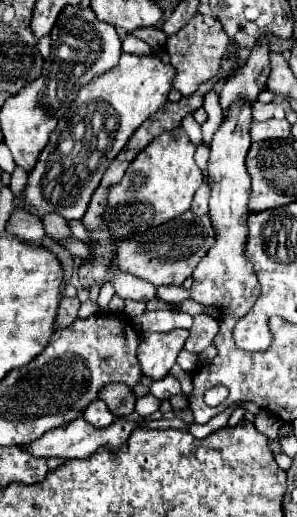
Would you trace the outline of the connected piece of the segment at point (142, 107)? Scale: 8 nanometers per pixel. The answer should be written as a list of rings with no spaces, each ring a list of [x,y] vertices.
[[[122,54],[112,70],[80,88],[70,110],[50,134],[50,142],[42,150],[38,164],[28,174],[24,200],[16,202],[16,206],[36,216],[56,212],[66,220],[82,220],[108,162],[126,146],[142,122],[164,106],[174,74],[176,70],[160,58]]]

